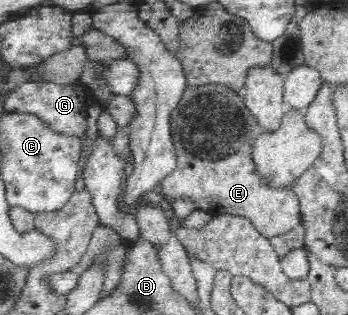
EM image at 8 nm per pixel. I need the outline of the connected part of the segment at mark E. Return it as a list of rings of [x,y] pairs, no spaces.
[[[222,84],[187,86],[171,116],[176,169],[161,182],[166,205],[189,198],[212,217],[234,214],[249,218],[265,237],[287,234],[301,223],[300,204],[291,187],[268,186],[253,164],[255,140],[264,130],[237,92]]]

